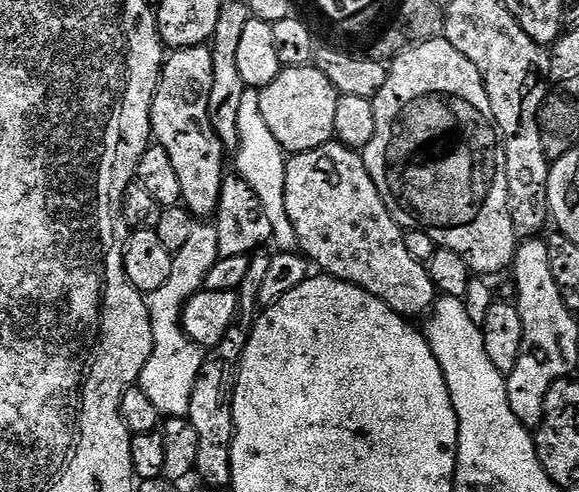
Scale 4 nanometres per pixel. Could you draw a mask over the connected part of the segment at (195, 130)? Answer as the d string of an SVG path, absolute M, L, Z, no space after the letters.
M209 48L175 49L163 60L162 76L158 78L158 89L150 108L153 140L168 151L172 168L180 179L181 204L198 219L217 214L224 176L222 141L214 130L215 123L209 119L208 99L212 79L212 55Z

